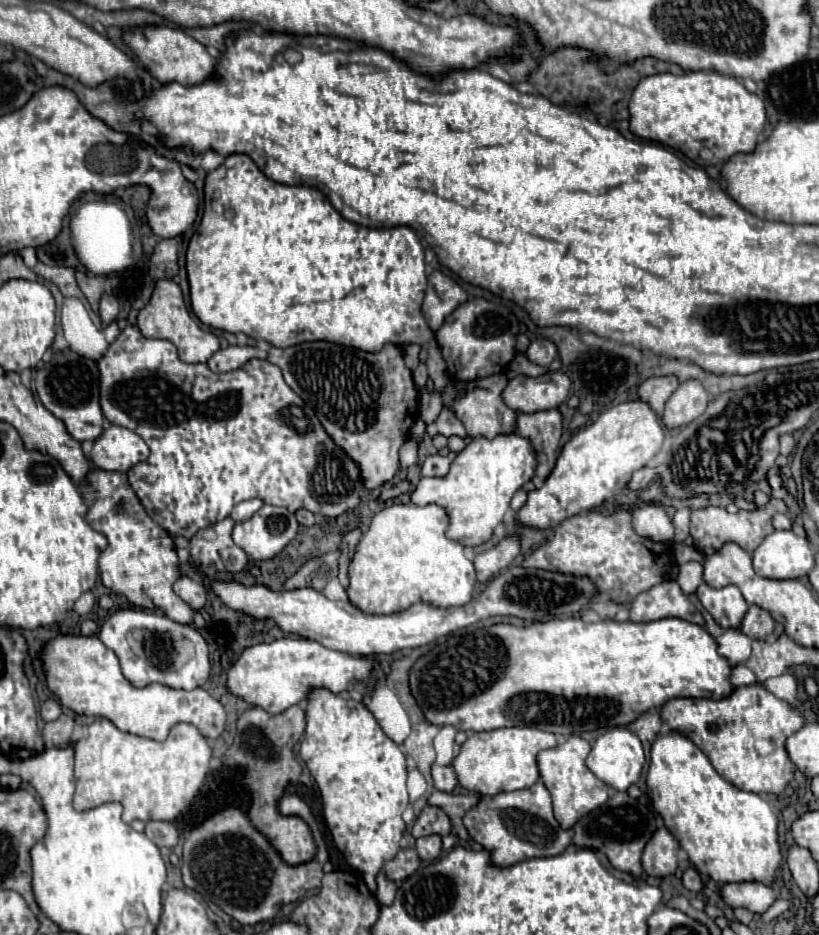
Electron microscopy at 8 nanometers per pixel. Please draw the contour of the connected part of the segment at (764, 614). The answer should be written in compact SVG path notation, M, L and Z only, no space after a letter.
M750 605L740 629L746 637L750 639L766 639L776 627L776 621L772 619L772 615L764 609L760 609L758 605Z

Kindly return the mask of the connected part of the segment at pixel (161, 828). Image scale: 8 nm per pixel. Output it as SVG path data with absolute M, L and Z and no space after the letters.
M148 821L144 833L158 847L172 849L178 843L178 831L176 831L176 827L172 823L166 823L166 821Z

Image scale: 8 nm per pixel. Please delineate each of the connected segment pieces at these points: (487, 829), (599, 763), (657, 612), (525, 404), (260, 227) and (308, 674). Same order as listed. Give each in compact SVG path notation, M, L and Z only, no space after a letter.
M540 781L520 791L482 797L480 803L464 815L464 825L470 837L490 851L492 863L500 867L514 865L526 857L560 855L572 841L572 831L562 831L556 823L552 815L550 793Z
M611 727L604 730L592 745L592 751L586 759L586 767L616 791L626 791L632 783L636 783L640 779L642 765L644 765L642 743L638 735L628 731L626 727Z
M666 581L642 591L630 603L630 621L656 621L664 617L680 617L704 625L700 611L686 599L676 581Z
M546 373L542 377L526 377L526 375L518 375L514 379L508 381L508 387L504 389L504 403L520 413L536 413L536 411L544 411L544 409L554 409L558 407L562 401L566 401L570 391L570 379L564 373Z
M228 155L226 161L208 173L206 185L204 185L204 215L198 231L192 235L188 251L186 251L186 271L188 271L188 281L190 288L190 303L192 312L208 327L214 329L224 329L230 333L246 333L252 339L264 339L274 347L292 347L298 343L306 341L330 341L346 347L358 347L362 351L380 351L386 343L394 345L408 345L416 343L420 347L426 347L430 351L430 379L434 383L434 389L440 393L446 389L450 383L450 377L446 373L446 363L440 355L438 343L434 339L434 333L430 331L420 307L426 291L426 263L424 263L424 249L416 237L416 233L410 227L394 227L394 229L370 229L356 225L348 219L344 219L332 203L326 199L326 195L318 189L304 187L304 185L282 185L272 179L266 179L262 171L256 167L256 163L248 155Z
M282 637L272 643L248 647L240 655L238 663L230 667L226 685L244 701L262 707L268 713L282 713L288 707L304 701L314 689L344 693L350 683L368 679L374 669L378 669L378 661L374 657L332 651L312 639Z

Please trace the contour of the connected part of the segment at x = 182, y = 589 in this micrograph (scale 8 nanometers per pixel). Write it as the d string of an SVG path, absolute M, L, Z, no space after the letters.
M186 575L178 577L176 583L174 583L174 593L186 601L192 609L202 609L204 603L206 603L206 587L200 583L200 581L194 581Z

